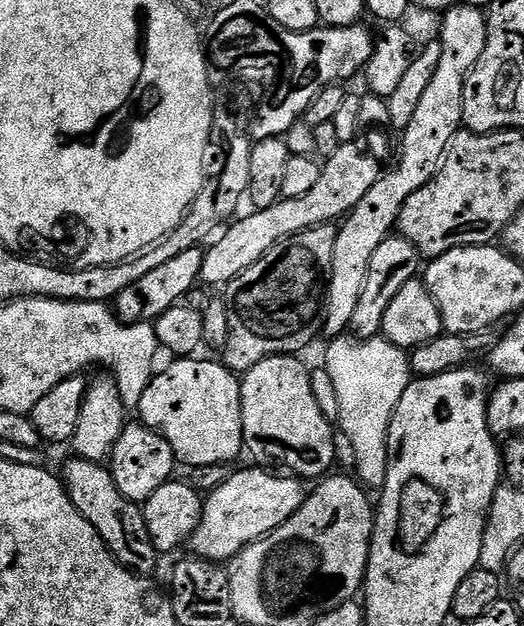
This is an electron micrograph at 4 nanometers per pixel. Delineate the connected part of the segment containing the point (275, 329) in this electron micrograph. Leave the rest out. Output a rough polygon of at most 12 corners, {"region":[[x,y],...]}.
{"region":[[337,226],[287,237],[226,286],[223,364],[303,354]]}

